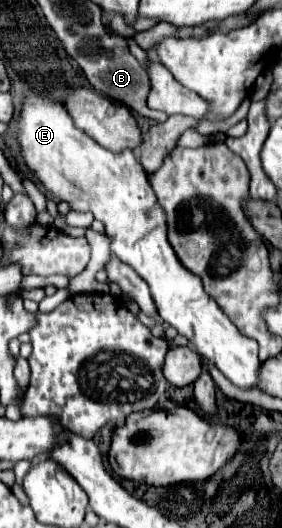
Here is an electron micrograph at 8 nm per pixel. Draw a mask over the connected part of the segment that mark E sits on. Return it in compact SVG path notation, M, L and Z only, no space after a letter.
M28 97L22 107L20 123L18 123L18 143L22 147L22 155L26 161L26 167L32 171L36 181L44 187L44 191L50 197L56 197L60 201L66 201L72 205L76 211L90 211L94 213L94 219L102 221L106 225L106 235L112 237L112 253L122 259L126 265L130 265L150 287L152 299L158 307L160 317L176 327L180 335L184 335L190 343L194 343L196 351L212 361L234 385L242 389L252 389L254 383L258 381L258 343L254 339L244 337L236 325L228 319L228 315L218 307L218 303L204 291L202 279L198 275L192 275L182 263L178 261L170 241L168 241L168 227L166 227L166 213L160 207L146 171L138 163L136 155L132 151L124 151L120 155L110 153L108 149L100 147L92 137L88 137L84 131L80 131L68 111L54 99L44 99L44 97Z

